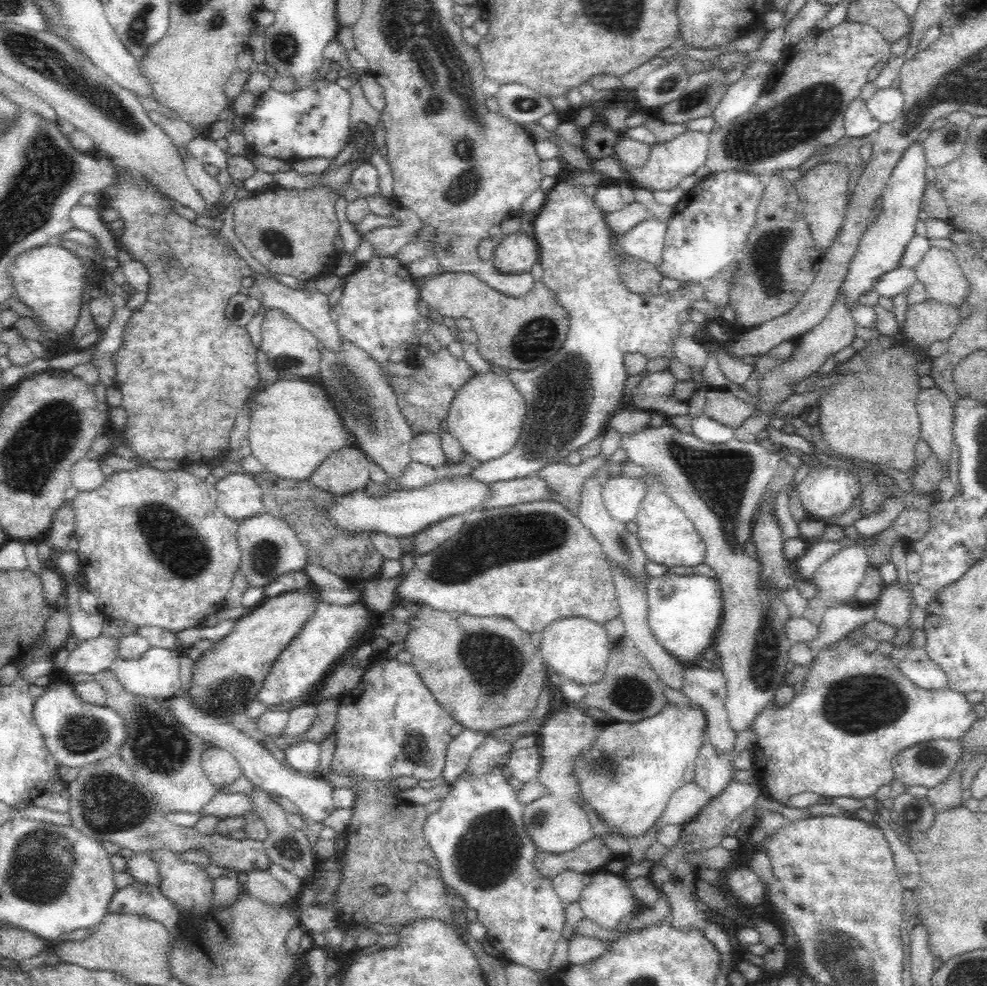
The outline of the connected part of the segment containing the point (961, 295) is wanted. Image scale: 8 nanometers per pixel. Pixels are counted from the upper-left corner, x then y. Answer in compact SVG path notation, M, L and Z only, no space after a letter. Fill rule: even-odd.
M928 248L915 269L918 282L926 288L930 300L959 308L970 296L971 283L950 249Z

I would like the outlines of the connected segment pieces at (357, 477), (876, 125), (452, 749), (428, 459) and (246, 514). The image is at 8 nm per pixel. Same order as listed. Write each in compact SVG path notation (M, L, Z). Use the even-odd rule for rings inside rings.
M346 446L331 452L308 480L332 495L364 490L370 480L370 464L371 460L358 446Z
M854 98L843 114L845 136L850 138L864 138L873 136L881 127L881 122L876 120L869 111L865 100Z
M465 728L448 744L445 768L441 776L448 782L454 782L471 764L475 748L485 739L485 733Z
M432 432L415 435L412 439L409 453L412 461L426 464L440 472L443 471L446 456L438 433Z
M241 469L230 473L216 484L218 509L231 520L238 522L263 514L265 509L261 488L254 476Z

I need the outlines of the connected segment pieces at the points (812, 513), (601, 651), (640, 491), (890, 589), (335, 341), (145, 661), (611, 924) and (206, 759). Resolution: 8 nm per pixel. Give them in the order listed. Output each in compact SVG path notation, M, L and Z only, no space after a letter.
M827 466L819 470L811 470L805 478L800 482L797 491L800 496L800 501L802 501L802 506L806 511L808 521L826 521L830 519L838 519L842 517L845 513L848 513L851 510L851 506L857 500L857 497L862 495L862 486L861 482L856 479L856 476L852 475L850 471L845 470L844 468L839 468L838 466Z
M575 617L555 621L540 633L540 654L551 671L563 680L577 682L582 686L594 685L602 680L614 647L604 627L586 618Z
M617 474L602 486L601 496L611 518L626 524L636 519L648 492L642 479Z
M898 582L884 585L876 599L878 606L875 619L895 628L902 628L911 618L915 604L913 594L912 584L907 587L902 587Z
M255 273L253 278L253 286L256 286L261 292L260 298L258 298L261 306L268 309L276 308L283 310L288 316L291 316L296 322L300 323L302 327L310 331L318 339L319 344L328 347L330 351L339 351L342 336L339 334L335 322L330 319L331 315L329 314L333 297L314 289L293 290L288 286L284 286L284 284L280 284L280 282L276 282L274 278L262 274Z
M150 647L144 651L140 658L132 660L122 660L117 658L109 666L109 669L116 675L118 682L128 693L139 695L140 698L152 697L155 699L166 700L180 692L180 670L178 658L181 653L160 647Z
M611 872L592 875L591 882L580 892L579 903L583 916L606 930L616 929L622 918L629 914L636 914L644 908L640 900L634 896L628 880Z
M214 746L202 752L201 768L218 793L243 774L232 753Z

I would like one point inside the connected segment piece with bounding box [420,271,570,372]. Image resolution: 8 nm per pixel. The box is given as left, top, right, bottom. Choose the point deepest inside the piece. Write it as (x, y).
(521, 333)

